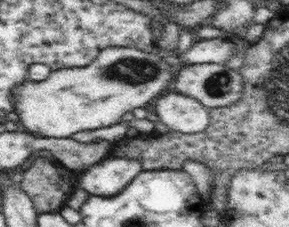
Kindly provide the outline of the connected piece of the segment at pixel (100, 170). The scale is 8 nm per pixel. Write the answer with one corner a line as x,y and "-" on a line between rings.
109,156
100,162
88,165
81,174
81,189
89,194
112,197
119,194
142,170
138,159

